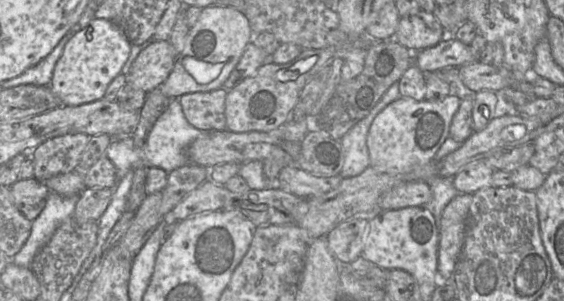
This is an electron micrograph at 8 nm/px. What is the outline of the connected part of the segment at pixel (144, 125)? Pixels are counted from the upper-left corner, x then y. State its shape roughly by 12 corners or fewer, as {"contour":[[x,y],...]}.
{"contour":[[159,88],[147,94],[132,134],[143,146],[171,99]]}

